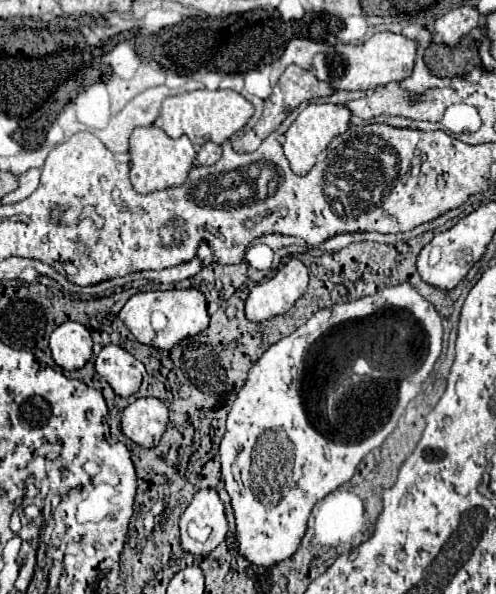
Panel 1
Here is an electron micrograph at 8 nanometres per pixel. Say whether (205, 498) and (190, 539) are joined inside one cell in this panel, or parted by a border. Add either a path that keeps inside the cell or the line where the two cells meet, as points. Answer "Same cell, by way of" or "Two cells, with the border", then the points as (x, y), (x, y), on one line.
Same cell, by way of (184, 523), (184, 534), (188, 540)

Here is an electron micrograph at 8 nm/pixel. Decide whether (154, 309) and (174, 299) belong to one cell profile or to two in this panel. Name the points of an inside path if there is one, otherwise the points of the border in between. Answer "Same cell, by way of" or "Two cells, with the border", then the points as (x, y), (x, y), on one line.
Same cell, by way of (164, 307)

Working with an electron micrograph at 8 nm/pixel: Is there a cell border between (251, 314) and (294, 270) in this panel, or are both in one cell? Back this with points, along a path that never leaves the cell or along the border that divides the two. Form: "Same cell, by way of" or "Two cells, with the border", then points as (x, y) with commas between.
Same cell, by way of (294, 271)

